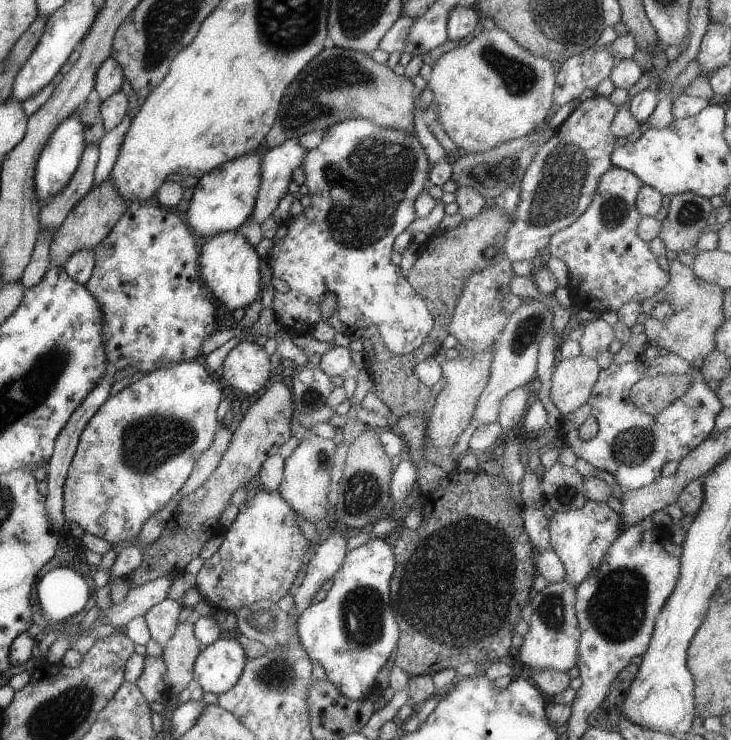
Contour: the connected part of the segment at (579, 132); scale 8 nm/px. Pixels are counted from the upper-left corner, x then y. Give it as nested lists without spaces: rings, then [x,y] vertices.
[[[593,95],[577,104],[572,112],[553,130],[551,138],[543,144],[537,154],[533,156],[531,164],[525,168],[525,172],[521,177],[519,184],[519,196],[517,206],[515,206],[515,220],[507,229],[505,242],[501,248],[500,256],[509,259],[510,262],[519,260],[535,262],[535,258],[547,257],[547,242],[549,238],[559,232],[562,228],[571,226],[591,204],[595,187],[599,177],[605,170],[612,166],[610,163],[610,154],[613,152],[615,138],[609,126],[618,106],[614,106],[609,102],[608,96]]]

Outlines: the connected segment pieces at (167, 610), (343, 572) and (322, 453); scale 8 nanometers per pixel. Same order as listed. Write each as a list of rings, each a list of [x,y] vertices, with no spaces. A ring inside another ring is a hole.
[[[166,598],[161,602],[154,604],[145,612],[143,618],[147,624],[150,638],[161,647],[171,638],[178,624],[177,616],[183,606],[173,600]]]
[[[371,540],[345,551],[341,566],[331,577],[331,587],[323,600],[309,605],[301,612],[296,631],[311,660],[317,660],[325,671],[326,679],[349,700],[369,697],[375,689],[375,676],[391,654],[399,634],[397,620],[389,606],[389,578],[393,572],[393,554],[385,540]]]
[[[319,435],[307,436],[301,440],[293,452],[283,459],[283,474],[277,492],[279,496],[291,506],[296,514],[301,514],[303,520],[315,523],[331,515],[331,507],[327,508],[327,487],[330,482],[330,466],[336,445],[329,439],[324,439]]]

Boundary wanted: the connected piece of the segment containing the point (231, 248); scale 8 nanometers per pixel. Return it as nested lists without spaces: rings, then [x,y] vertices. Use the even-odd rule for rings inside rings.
[[[240,229],[223,230],[211,234],[211,238],[200,243],[199,278],[216,304],[221,304],[223,309],[232,311],[236,308],[243,309],[250,302],[261,298],[261,285],[259,274],[259,256],[255,248],[245,240]]]

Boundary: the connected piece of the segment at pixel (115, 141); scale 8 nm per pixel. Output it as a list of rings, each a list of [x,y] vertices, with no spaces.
[[[127,114],[123,116],[123,120],[115,125],[115,128],[110,128],[105,131],[103,138],[98,144],[98,159],[93,171],[92,186],[97,186],[99,182],[108,178],[111,167],[115,164],[117,158],[117,152],[123,142],[125,132],[129,128],[130,119]]]

